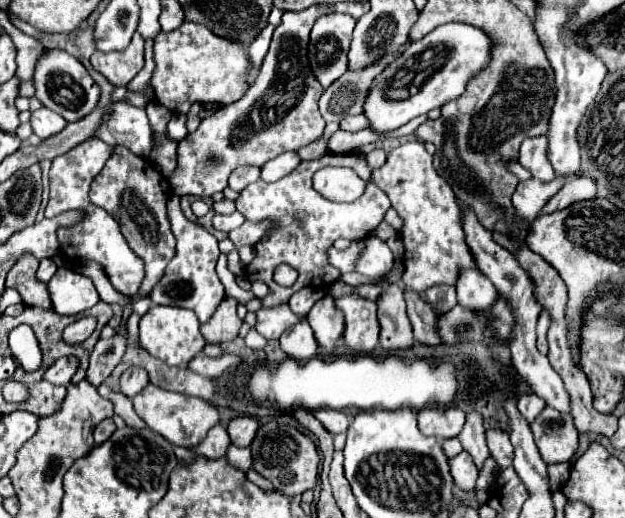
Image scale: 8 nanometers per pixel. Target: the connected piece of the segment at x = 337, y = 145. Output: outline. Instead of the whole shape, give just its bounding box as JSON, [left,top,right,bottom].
[328,130,384,154]

